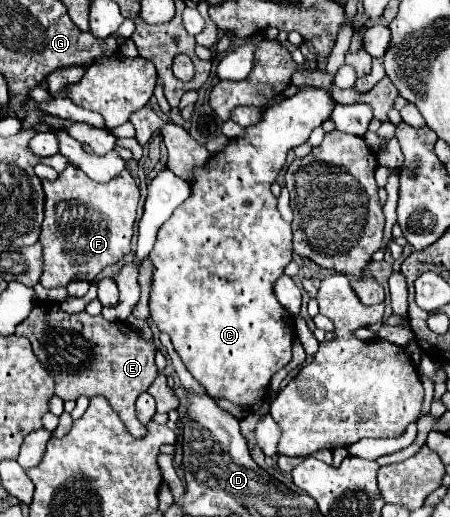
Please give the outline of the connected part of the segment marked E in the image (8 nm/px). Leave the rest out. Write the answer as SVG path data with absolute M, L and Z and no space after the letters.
M38 303L16 327L16 335L26 337L32 343L34 355L54 375L58 397L64 401L76 401L82 395L102 395L118 413L130 435L142 437L146 433L146 427L136 419L134 401L158 375L154 363L156 345L142 339L142 335L138 335L138 331L126 321L116 325L108 323L102 315L92 317L86 311L68 315L58 303Z

